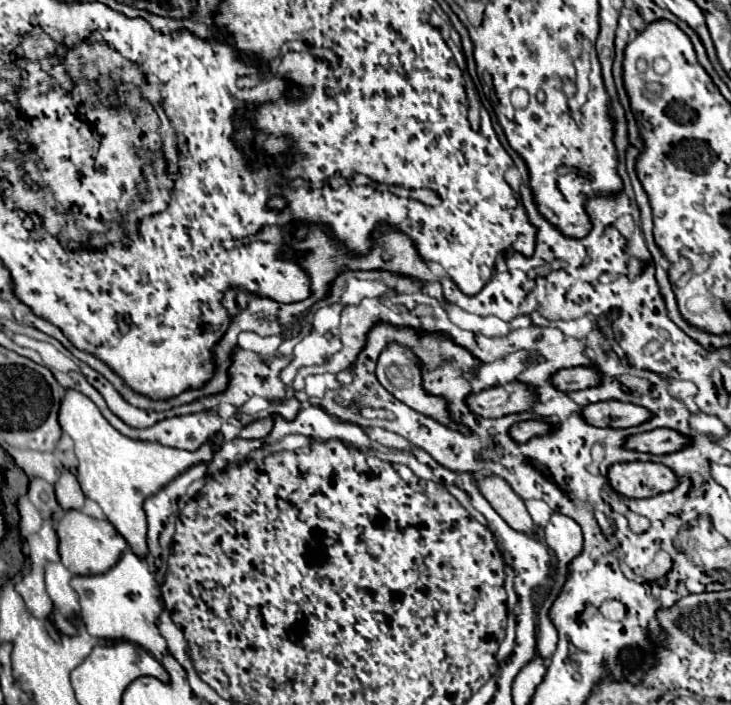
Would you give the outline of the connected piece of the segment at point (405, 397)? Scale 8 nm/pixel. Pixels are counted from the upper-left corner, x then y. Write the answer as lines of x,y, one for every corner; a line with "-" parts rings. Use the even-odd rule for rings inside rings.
389,345
389,347
381,353
381,357
379,357
379,361
377,361
377,379
379,379
379,383
381,383
391,395
395,395
399,401
407,403
407,405
413,407
415,411
419,411
419,413
423,413
423,415
429,415
429,417
435,417
439,423
445,423
445,425
449,425
449,427
453,427
453,429
459,429
461,433
467,433
467,427
463,427
463,425
459,425
459,423
455,423
455,421
449,419
447,401
443,401
443,397
431,397
431,395
427,395
427,393
423,391
423,387
421,387
419,363
417,363
415,355
413,355
409,349
401,347
401,345

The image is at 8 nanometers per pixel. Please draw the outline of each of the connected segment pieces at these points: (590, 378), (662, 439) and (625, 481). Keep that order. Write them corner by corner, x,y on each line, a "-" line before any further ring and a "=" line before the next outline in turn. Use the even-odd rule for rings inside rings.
573,367
573,369
559,369
551,375
551,385
557,391
571,393
579,389
587,389
599,383
599,373
593,367
=
653,429
653,431
645,431
639,435
631,435
625,441
627,449
635,449
641,453
653,453
653,455
665,455
665,453
673,453
679,451
683,445
687,445
689,441
675,433
673,429
=
615,463
607,471
609,485
615,493
627,499
655,497
657,493
671,491
677,485
677,477
659,463

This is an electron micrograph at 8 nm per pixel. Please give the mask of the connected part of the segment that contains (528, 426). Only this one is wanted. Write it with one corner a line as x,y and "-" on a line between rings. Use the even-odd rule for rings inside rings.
519,421
509,429
509,437
515,443
525,443
535,435
545,435
549,431
549,425
543,421

